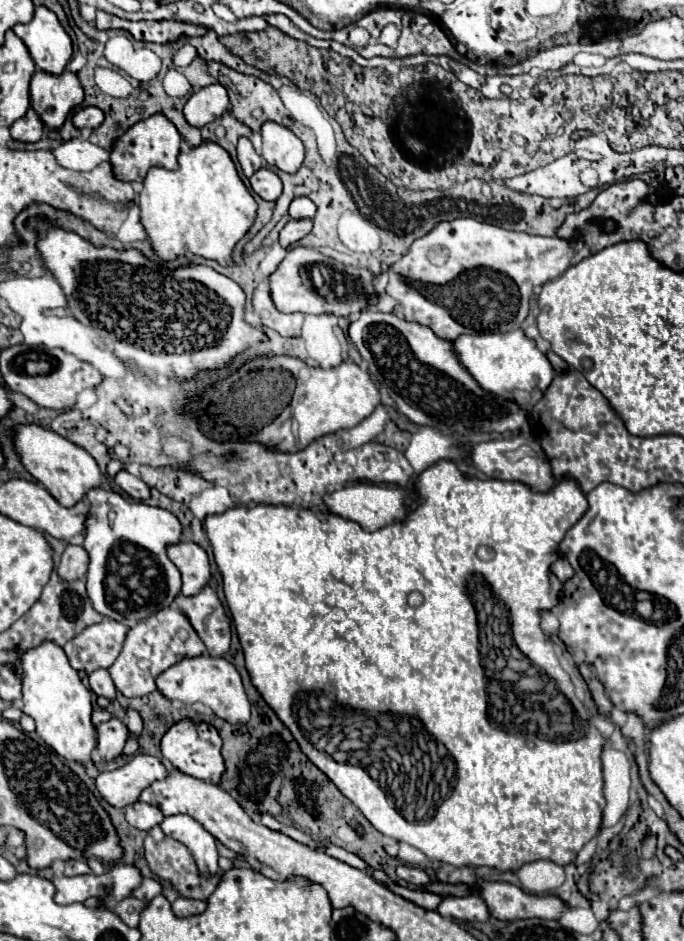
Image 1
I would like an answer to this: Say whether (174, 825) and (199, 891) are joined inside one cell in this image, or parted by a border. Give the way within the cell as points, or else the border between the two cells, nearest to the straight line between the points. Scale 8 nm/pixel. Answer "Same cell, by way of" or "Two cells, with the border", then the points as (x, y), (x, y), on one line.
Two cells, with the border (160, 825), (166, 836), (175, 838), (188, 848), (196, 861), (200, 874), (209, 876), (221, 873)

